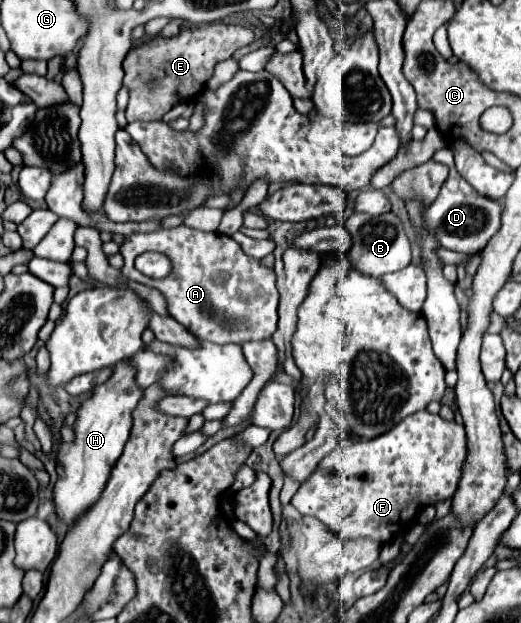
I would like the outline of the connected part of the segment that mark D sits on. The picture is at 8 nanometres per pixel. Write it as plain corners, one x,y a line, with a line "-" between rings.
449,147
437,149
431,157
437,163
443,163
449,167
449,177
441,187
439,197
431,207
427,209
427,225
431,231
435,231
435,237
441,239
445,249
463,251
463,253
479,253
489,243
489,239
501,229
501,213
503,205
495,199
489,199
481,193
477,193
455,169
453,163
453,151

